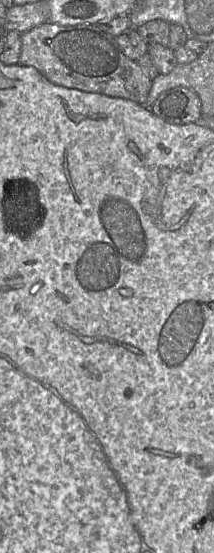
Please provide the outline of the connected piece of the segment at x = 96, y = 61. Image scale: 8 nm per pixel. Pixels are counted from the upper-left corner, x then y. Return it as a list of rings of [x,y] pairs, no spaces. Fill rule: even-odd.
[[[47,22],[23,33],[21,44],[19,63],[34,67],[53,84],[69,89],[128,99],[140,105],[145,105],[147,101],[153,80],[149,79],[136,61],[129,59],[123,53],[116,37],[101,29],[100,24],[62,26]]]

